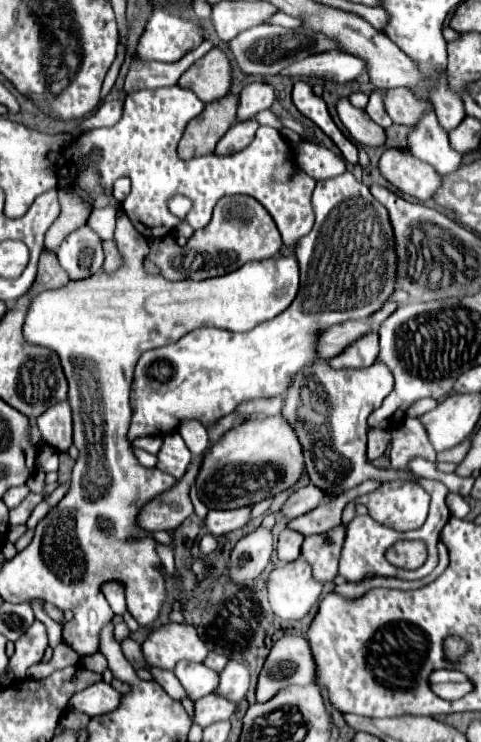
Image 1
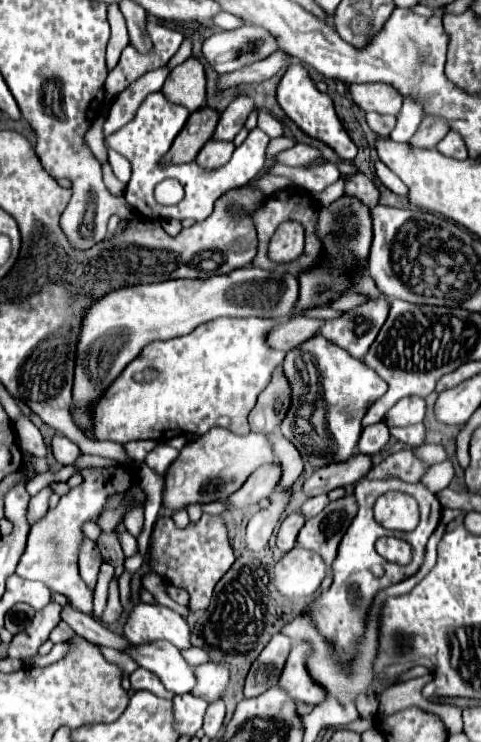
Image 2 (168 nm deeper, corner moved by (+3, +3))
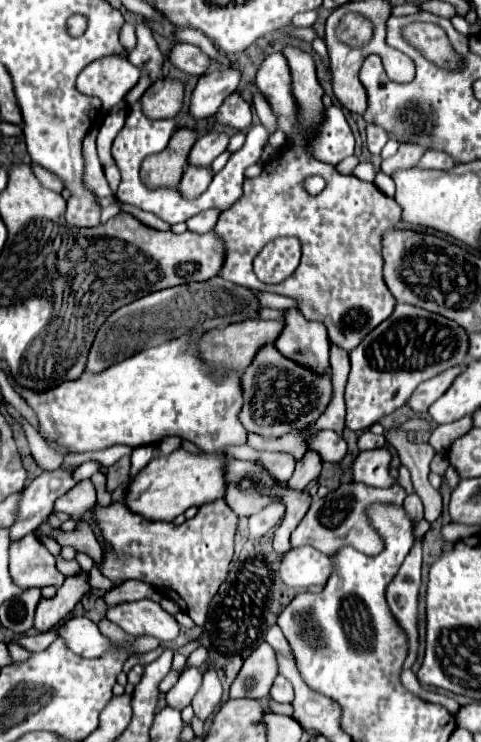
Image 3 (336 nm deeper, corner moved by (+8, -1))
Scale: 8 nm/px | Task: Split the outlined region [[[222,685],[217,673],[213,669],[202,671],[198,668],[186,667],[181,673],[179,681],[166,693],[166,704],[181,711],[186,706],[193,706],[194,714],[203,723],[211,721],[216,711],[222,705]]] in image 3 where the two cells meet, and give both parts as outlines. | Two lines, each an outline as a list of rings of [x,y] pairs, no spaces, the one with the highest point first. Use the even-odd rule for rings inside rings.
[[[184,668],[179,681],[166,693],[166,704],[179,711],[192,704],[195,694],[201,688],[203,673],[204,671],[198,668]]]
[[[206,669],[203,673],[201,688],[192,700],[194,714],[203,723],[211,721],[216,711],[222,705],[222,685],[217,673],[213,669]]]

